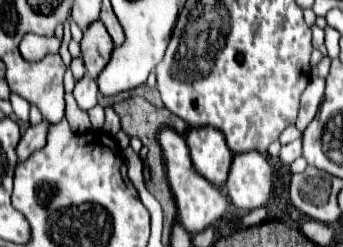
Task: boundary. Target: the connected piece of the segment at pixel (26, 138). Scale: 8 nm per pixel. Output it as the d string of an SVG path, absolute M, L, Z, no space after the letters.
M41 121L39 125L29 127L21 135L21 141L17 145L17 157L19 157L19 161L25 161L33 151L45 147L45 143L47 143L47 127L49 127L49 123Z

